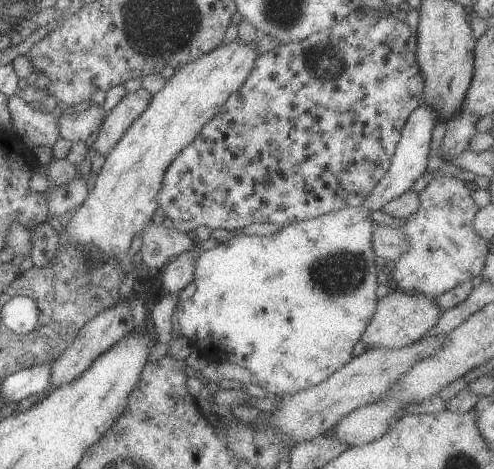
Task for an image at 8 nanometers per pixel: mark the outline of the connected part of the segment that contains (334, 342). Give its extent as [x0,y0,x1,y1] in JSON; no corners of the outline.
[178,103,437,398]

